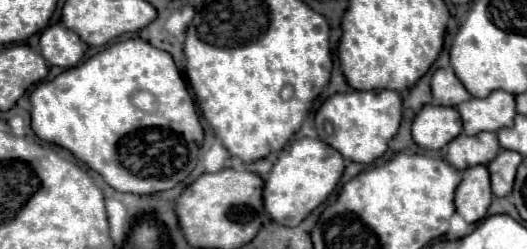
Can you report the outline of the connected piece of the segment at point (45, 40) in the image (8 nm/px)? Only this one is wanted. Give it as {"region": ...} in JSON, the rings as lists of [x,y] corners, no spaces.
{"region":[[[63,24],[47,26],[41,32],[39,48],[41,48],[43,58],[49,64],[61,66],[61,68],[77,66],[85,54],[85,44],[79,40],[79,36],[75,32],[71,32]]]}

